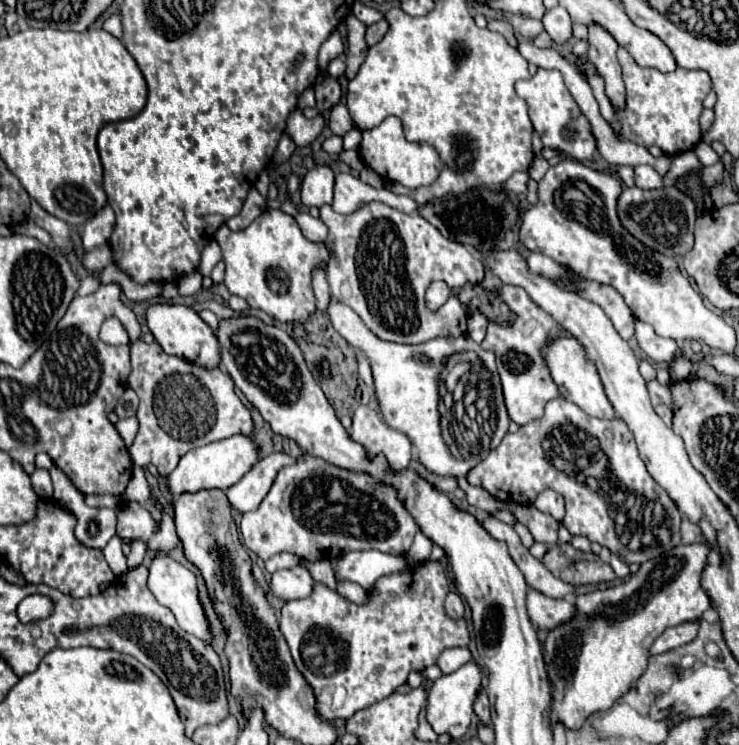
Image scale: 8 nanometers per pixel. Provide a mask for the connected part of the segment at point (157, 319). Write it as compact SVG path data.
M152 304L146 314L148 328L154 334L156 342L164 348L166 354L180 356L188 362L200 364L202 368L218 368L220 366L220 344L214 336L214 330L198 316L198 312L190 306L176 304Z

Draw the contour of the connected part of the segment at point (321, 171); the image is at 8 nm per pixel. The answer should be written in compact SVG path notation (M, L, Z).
M318 164L314 166L302 180L302 202L310 208L310 206L324 206L324 204L332 204L332 190L334 190L334 172L324 166Z

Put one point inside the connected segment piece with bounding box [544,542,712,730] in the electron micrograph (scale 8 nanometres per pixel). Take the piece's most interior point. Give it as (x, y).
(592, 660)

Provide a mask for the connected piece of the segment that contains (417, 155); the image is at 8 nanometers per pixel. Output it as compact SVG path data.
M388 116L382 124L364 130L362 132L362 144L360 144L362 160L368 168L372 168L376 174L380 174L384 180L400 182L402 186L416 190L420 186L430 186L442 168L438 152L424 142L408 142L404 138L402 122L396 116Z

